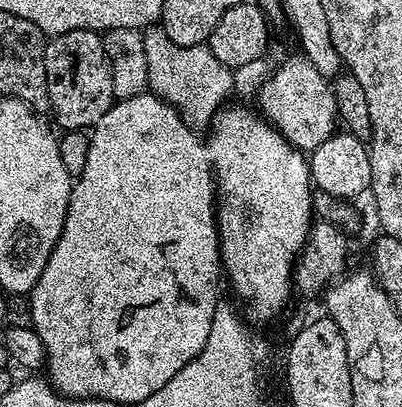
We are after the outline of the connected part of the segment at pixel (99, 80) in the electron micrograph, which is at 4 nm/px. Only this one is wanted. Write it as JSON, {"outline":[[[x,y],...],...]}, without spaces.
{"outline":[[[94,29],[57,33],[46,42],[45,79],[49,109],[55,112],[55,121],[63,131],[90,130],[108,113],[116,100],[103,38]]]}

